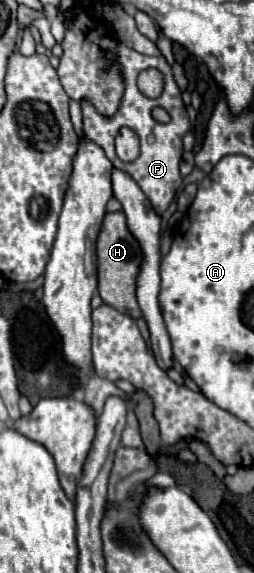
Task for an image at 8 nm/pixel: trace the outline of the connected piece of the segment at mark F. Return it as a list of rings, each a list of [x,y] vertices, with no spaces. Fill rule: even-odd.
[[[117,42],[115,52],[113,52],[113,50],[107,50],[107,52],[105,52],[105,58],[107,58],[107,62],[111,62],[113,58],[117,58],[117,62],[119,62],[119,66],[121,66],[121,76],[123,76],[125,92],[123,92],[123,96],[121,96],[119,110],[117,110],[113,116],[109,116],[109,118],[103,116],[103,114],[99,114],[97,108],[95,108],[89,100],[81,100],[85,136],[87,136],[91,142],[99,144],[99,146],[105,150],[107,158],[113,162],[115,168],[121,168],[121,170],[125,170],[127,174],[131,174],[131,176],[135,178],[135,182],[139,184],[139,188],[141,188],[141,190],[145,192],[145,196],[149,198],[153,210],[155,210],[157,214],[163,214],[163,212],[167,210],[167,206],[171,204],[171,200],[175,198],[177,190],[179,190],[181,184],[183,184],[183,178],[181,178],[181,174],[179,174],[179,162],[181,162],[181,154],[183,154],[183,136],[189,132],[191,122],[187,120],[189,116],[187,116],[185,104],[183,104],[183,100],[181,100],[181,90],[179,90],[179,86],[175,84],[171,66],[167,64],[167,60],[165,60],[163,56],[145,56],[145,54],[139,54],[139,52],[135,52],[133,48],[125,46],[123,42]],[[147,68],[157,68],[157,70],[163,72],[163,76],[165,76],[165,90],[163,90],[163,94],[161,94],[159,98],[155,98],[155,100],[143,96],[143,94],[139,92],[139,88],[137,88],[137,76],[139,76],[141,70],[147,70]],[[155,106],[161,106],[161,108],[165,108],[165,110],[169,112],[171,120],[169,120],[167,124],[159,124],[159,122],[153,120],[151,108],[155,108]],[[123,126],[131,128],[131,130],[139,136],[139,140],[141,140],[141,156],[139,156],[137,160],[133,160],[133,162],[121,162],[121,160],[117,158],[117,154],[115,154],[115,144],[113,144],[113,140],[115,140],[119,128],[123,128]]]

